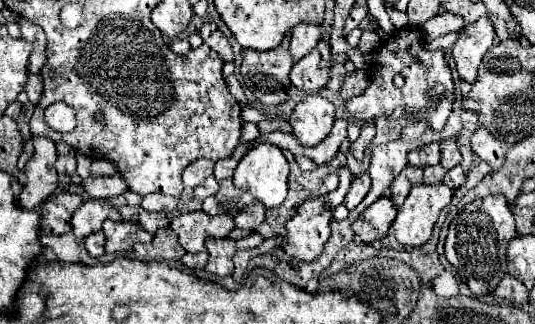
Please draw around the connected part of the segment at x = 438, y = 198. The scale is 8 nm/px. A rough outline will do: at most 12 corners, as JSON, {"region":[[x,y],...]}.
{"region":[[415,185],[393,223],[397,241],[419,247],[451,201],[451,189]]}

